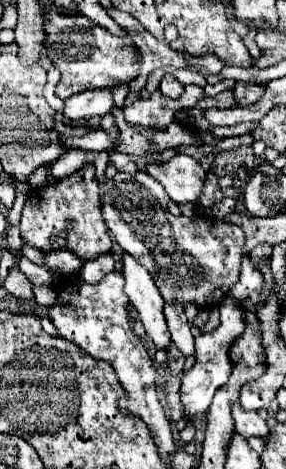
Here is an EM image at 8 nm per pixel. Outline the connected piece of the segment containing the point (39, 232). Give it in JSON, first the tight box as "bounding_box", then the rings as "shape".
{"bounding_box":[21,164,111,260],"shape":[[[83,164],[75,174],[57,180],[55,186],[41,186],[31,190],[21,216],[21,238],[39,250],[49,250],[49,240],[53,234],[64,231],[71,222],[67,234],[67,248],[73,250],[83,260],[93,260],[101,252],[111,250],[111,236],[101,218],[99,184],[93,164]]]}

